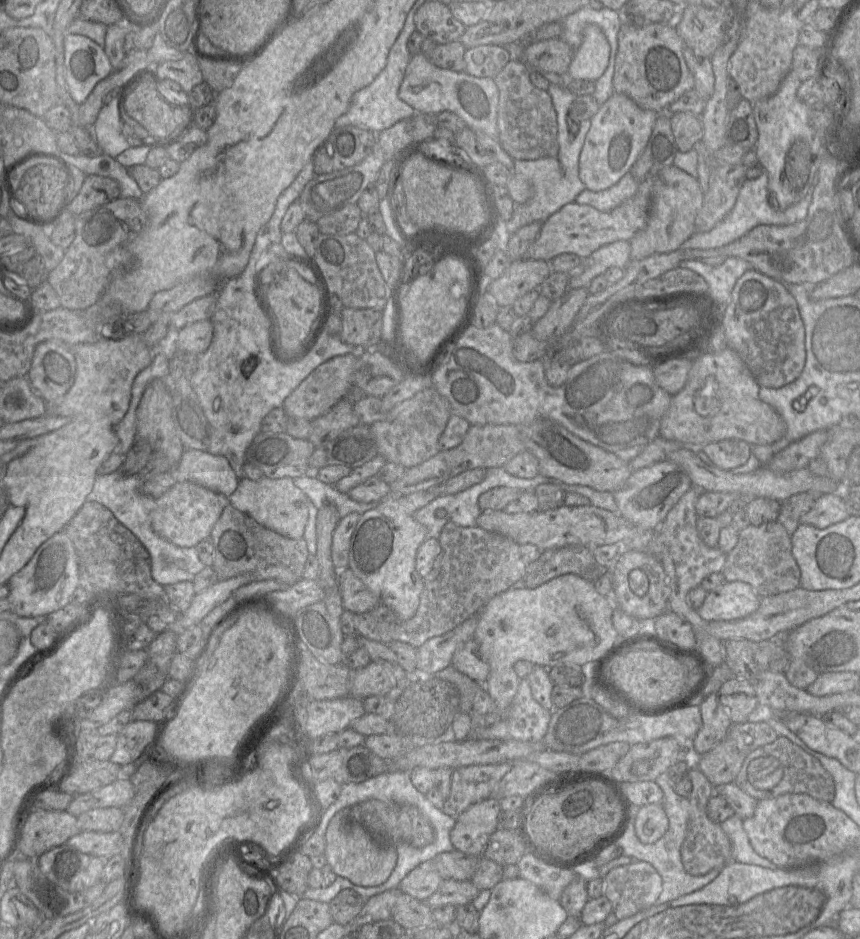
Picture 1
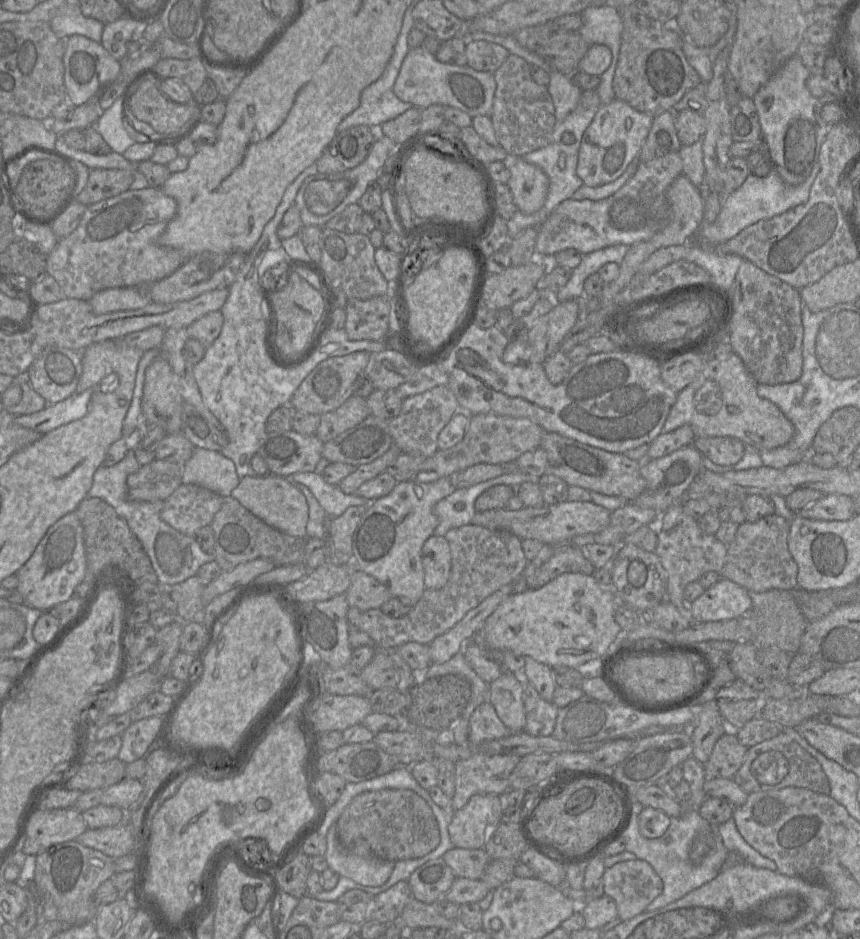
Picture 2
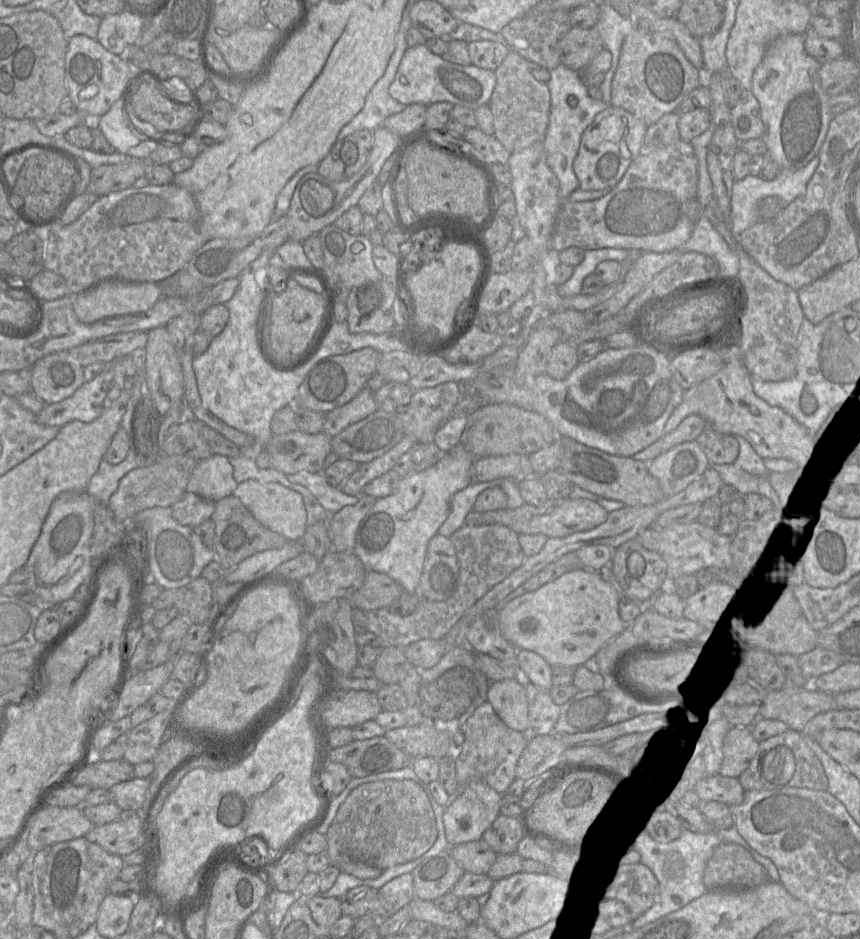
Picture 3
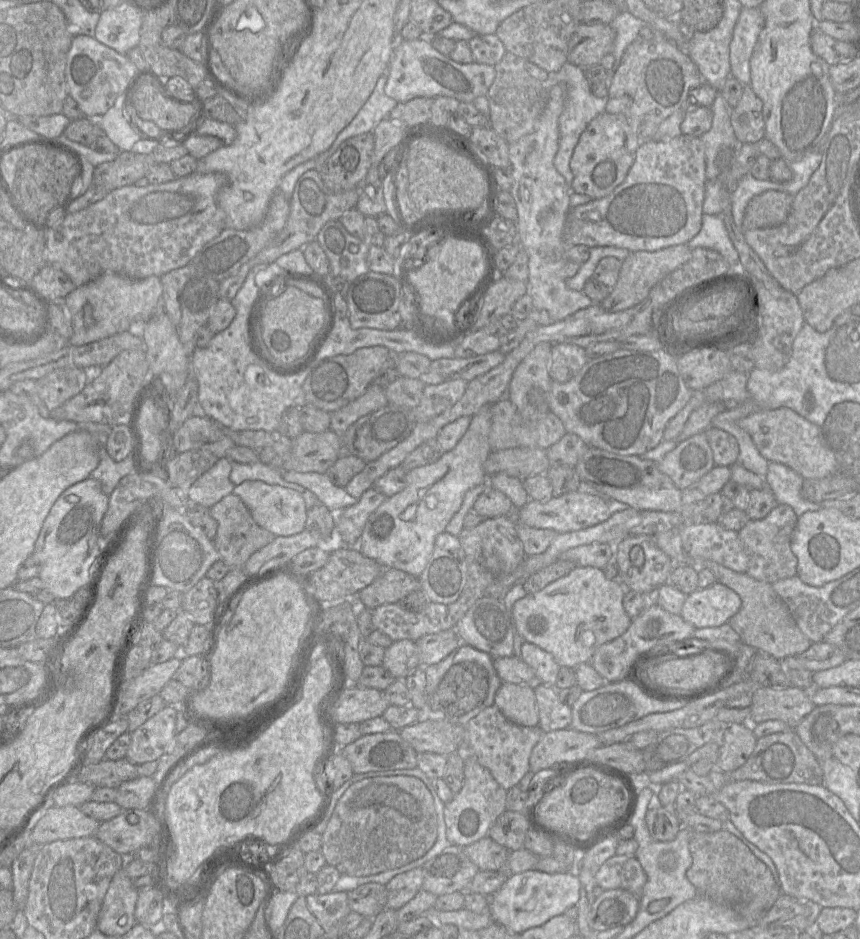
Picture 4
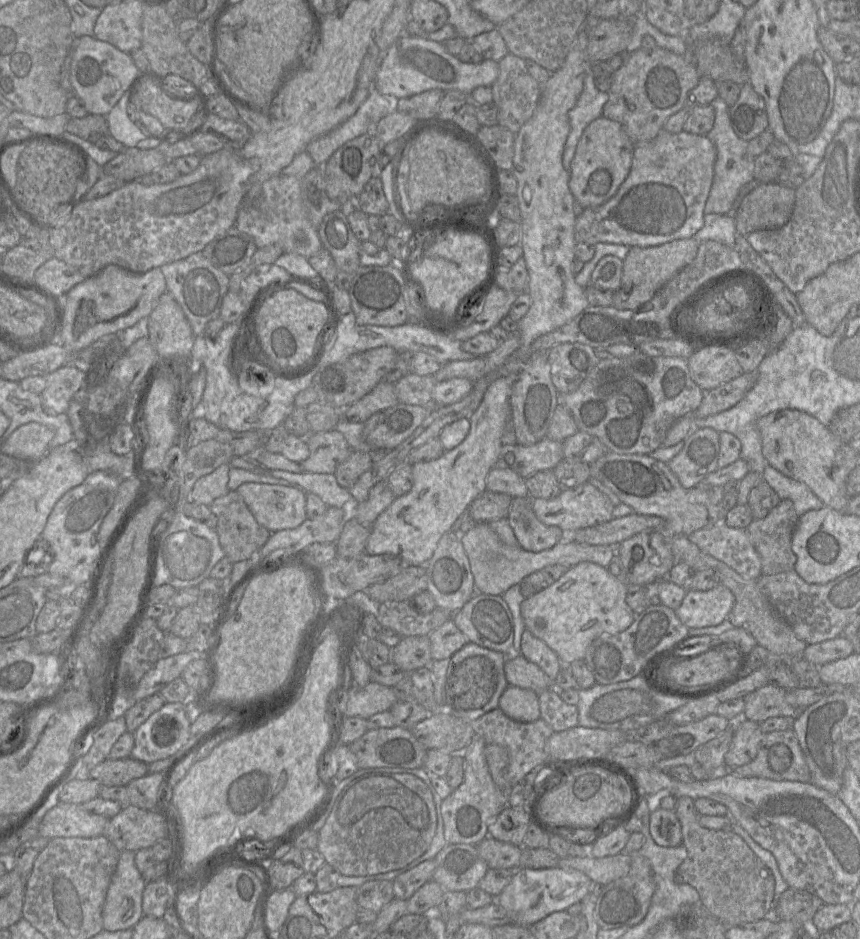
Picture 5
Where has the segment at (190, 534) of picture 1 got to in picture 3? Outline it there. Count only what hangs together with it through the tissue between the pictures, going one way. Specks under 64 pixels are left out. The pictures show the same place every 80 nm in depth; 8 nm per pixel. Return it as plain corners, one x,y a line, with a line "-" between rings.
185,492
172,508
173,518
182,525
195,527
211,518
216,503
192,492

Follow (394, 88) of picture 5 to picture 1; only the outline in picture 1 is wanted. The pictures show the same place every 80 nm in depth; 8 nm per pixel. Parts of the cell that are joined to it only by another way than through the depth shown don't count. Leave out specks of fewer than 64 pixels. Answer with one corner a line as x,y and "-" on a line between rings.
419,52
411,56
398,95
416,113
439,114
443,111
451,111
463,119
473,132
482,131
498,140
499,92
494,79
490,77
475,77
465,71
456,72
437,67
424,53

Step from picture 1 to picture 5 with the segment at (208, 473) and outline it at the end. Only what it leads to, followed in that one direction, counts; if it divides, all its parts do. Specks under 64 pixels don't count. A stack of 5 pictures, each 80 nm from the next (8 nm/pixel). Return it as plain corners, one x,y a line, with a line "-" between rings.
225,463
212,473
200,477
193,486
190,502
210,506
215,499
228,494
230,467
230,463

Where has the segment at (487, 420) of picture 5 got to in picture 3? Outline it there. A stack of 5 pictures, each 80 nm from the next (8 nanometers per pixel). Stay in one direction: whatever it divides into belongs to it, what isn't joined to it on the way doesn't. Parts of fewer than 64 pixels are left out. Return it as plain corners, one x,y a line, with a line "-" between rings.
458,443
448,452
441,453
440,458
434,465
423,471
403,477
395,493
377,499
374,506
359,524
354,547
354,554
367,571
384,573
400,584
403,591
418,593
428,542
437,534
438,529
447,519
450,500
453,495
472,483
471,468
474,461
475,458
466,450
465,446

